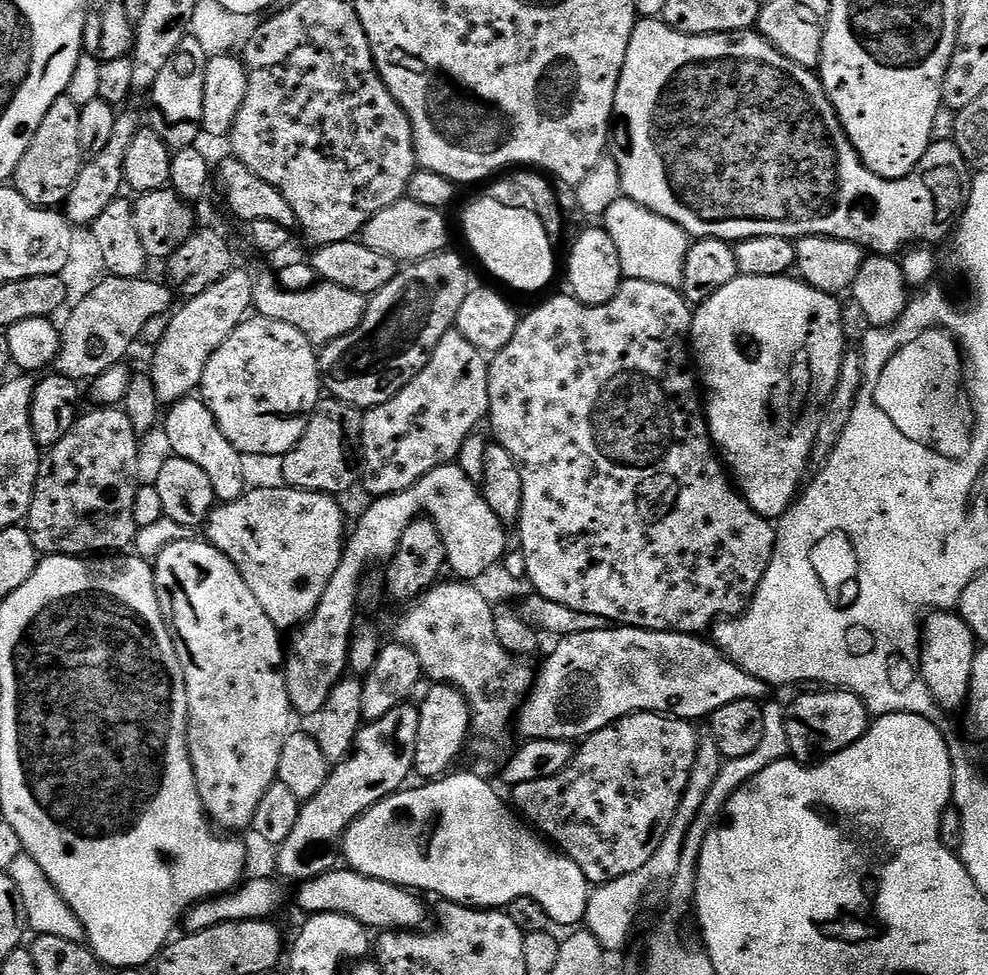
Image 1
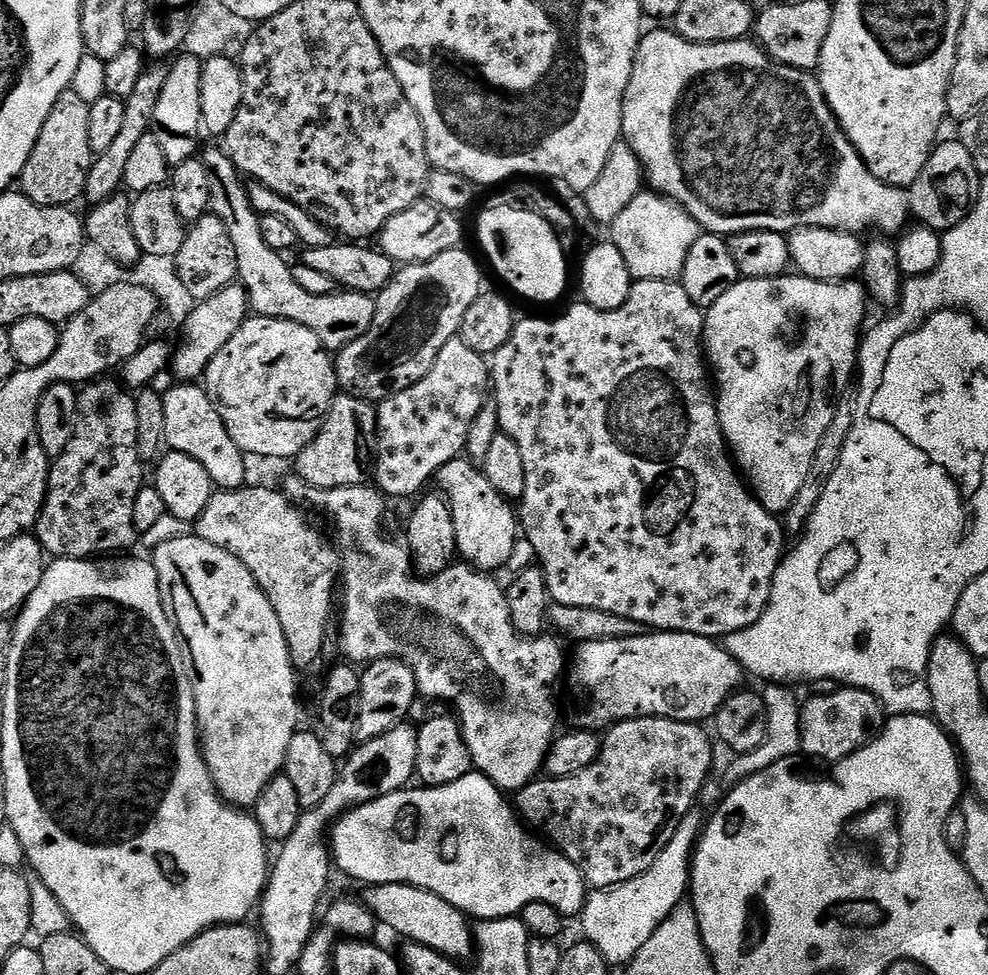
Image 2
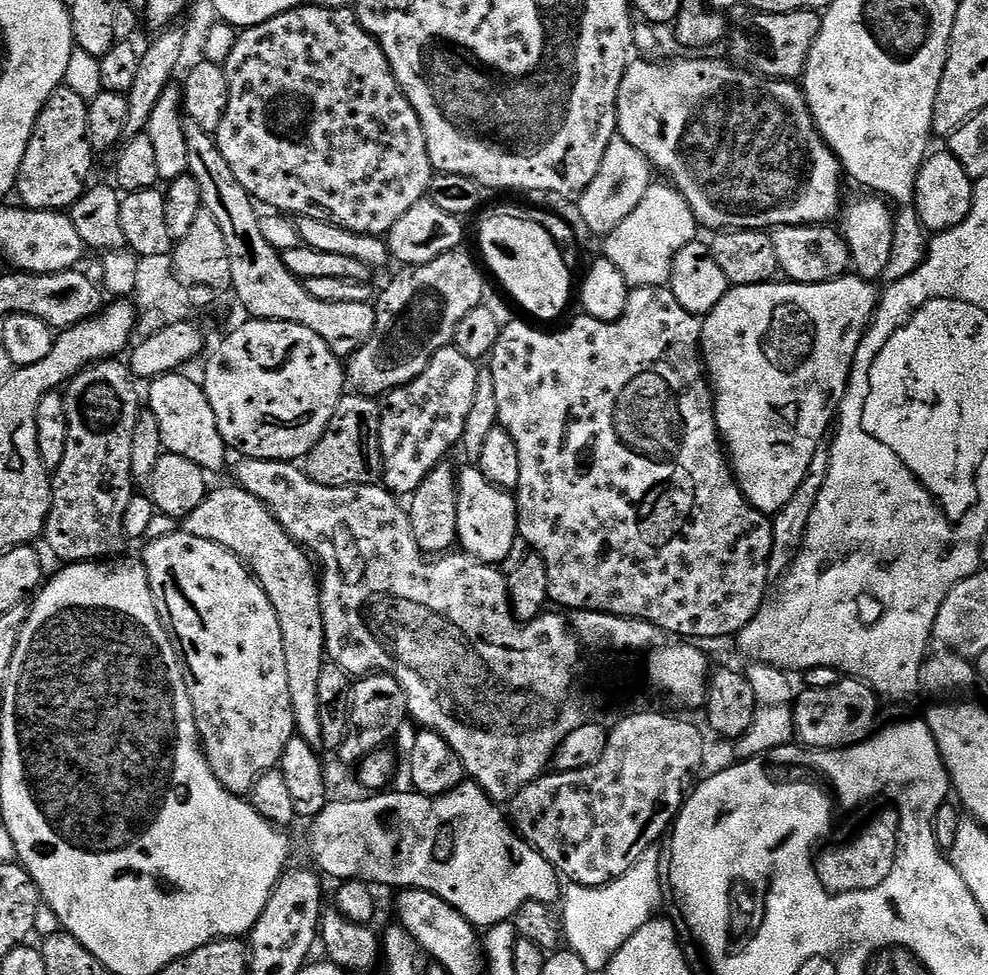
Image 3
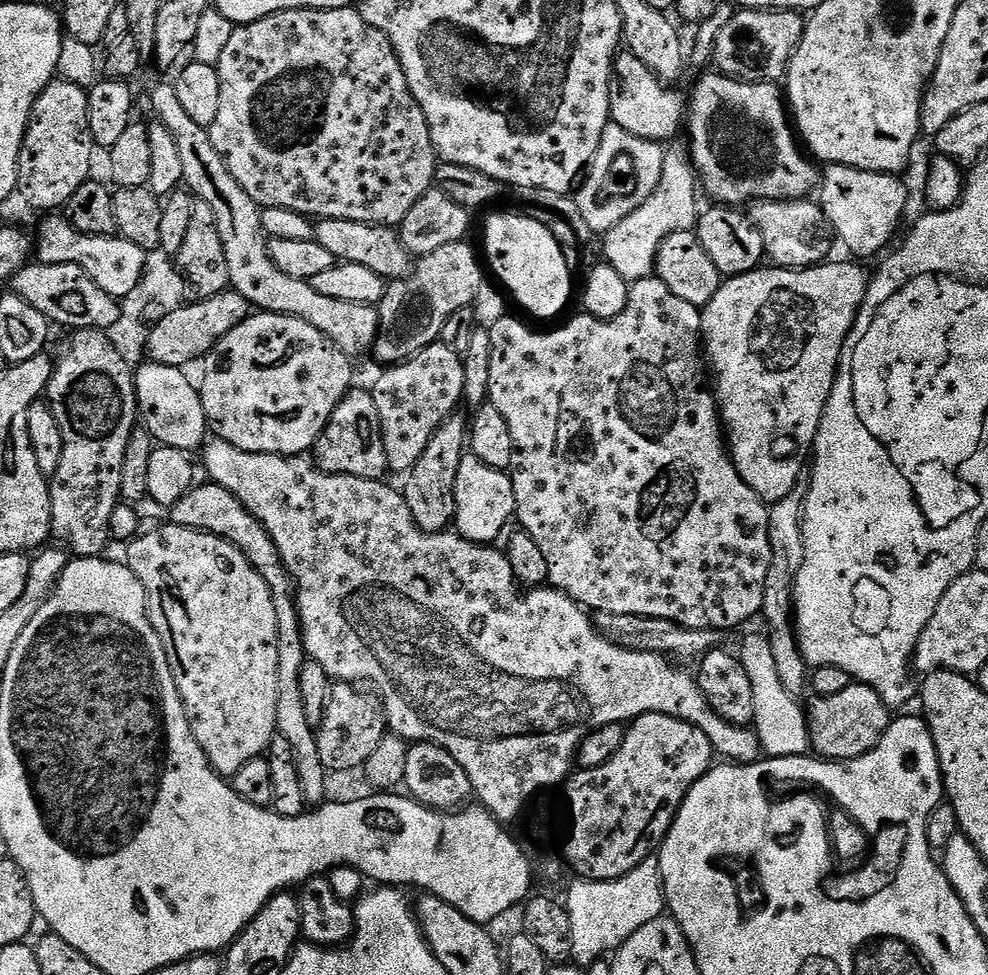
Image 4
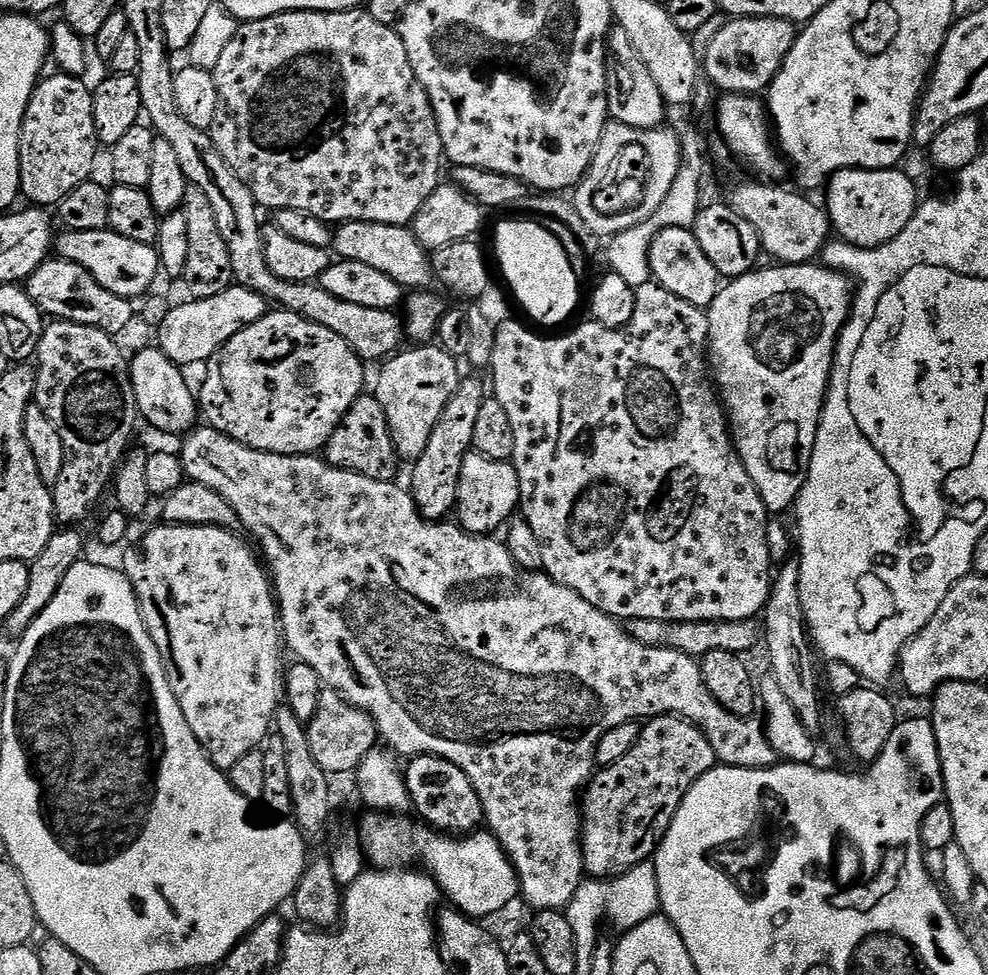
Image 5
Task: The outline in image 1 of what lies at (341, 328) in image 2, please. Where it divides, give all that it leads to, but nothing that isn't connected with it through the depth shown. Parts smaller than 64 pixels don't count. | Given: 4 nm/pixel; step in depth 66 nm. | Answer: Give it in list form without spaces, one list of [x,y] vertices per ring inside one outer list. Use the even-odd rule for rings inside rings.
[[[275,275],[255,277],[252,303],[259,315],[268,320],[286,322],[302,330],[302,334],[306,334],[306,338],[316,346],[329,344],[346,334],[358,331],[364,323],[364,311],[368,308],[368,300],[354,290],[320,282],[301,292],[287,292],[280,287]]]

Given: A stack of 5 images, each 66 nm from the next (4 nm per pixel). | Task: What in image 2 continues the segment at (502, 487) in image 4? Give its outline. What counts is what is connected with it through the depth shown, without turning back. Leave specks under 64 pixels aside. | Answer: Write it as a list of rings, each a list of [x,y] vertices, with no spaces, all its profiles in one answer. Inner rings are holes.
[[[467,458],[451,460],[442,466],[438,473],[440,480],[439,491],[443,493],[452,510],[454,518],[454,534],[456,535],[456,550],[463,563],[473,567],[478,572],[495,573],[495,568],[500,568],[516,552],[516,536],[518,540],[518,516],[513,505],[490,482],[483,473]]]

